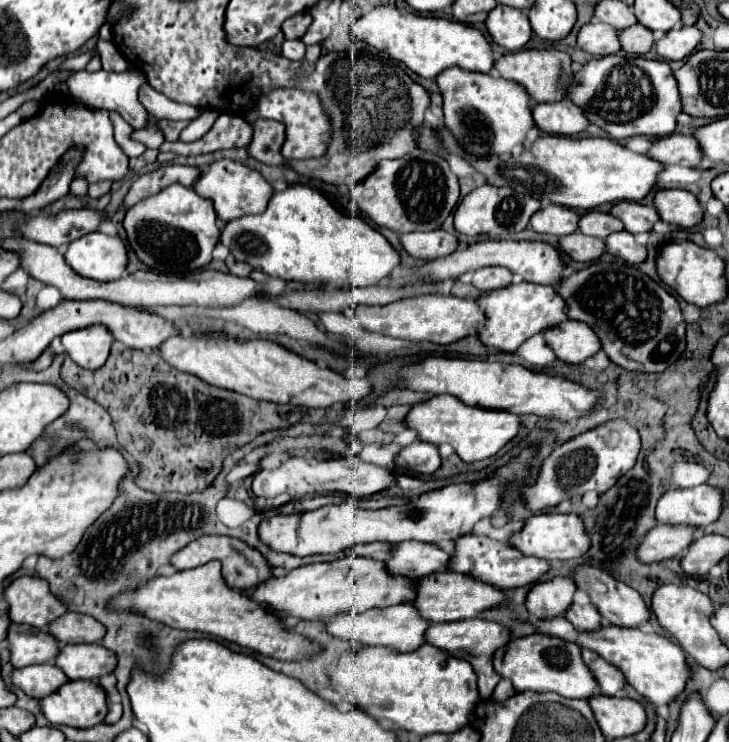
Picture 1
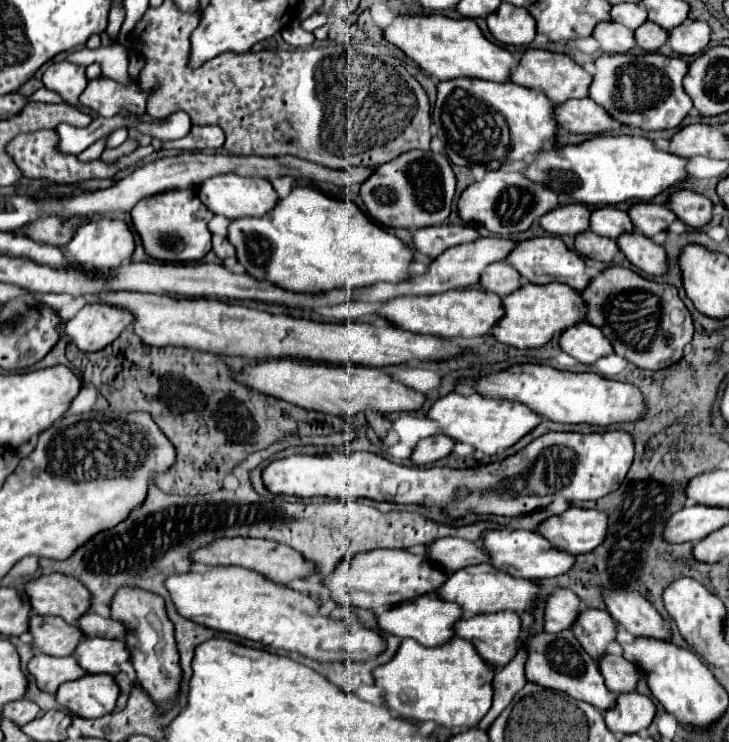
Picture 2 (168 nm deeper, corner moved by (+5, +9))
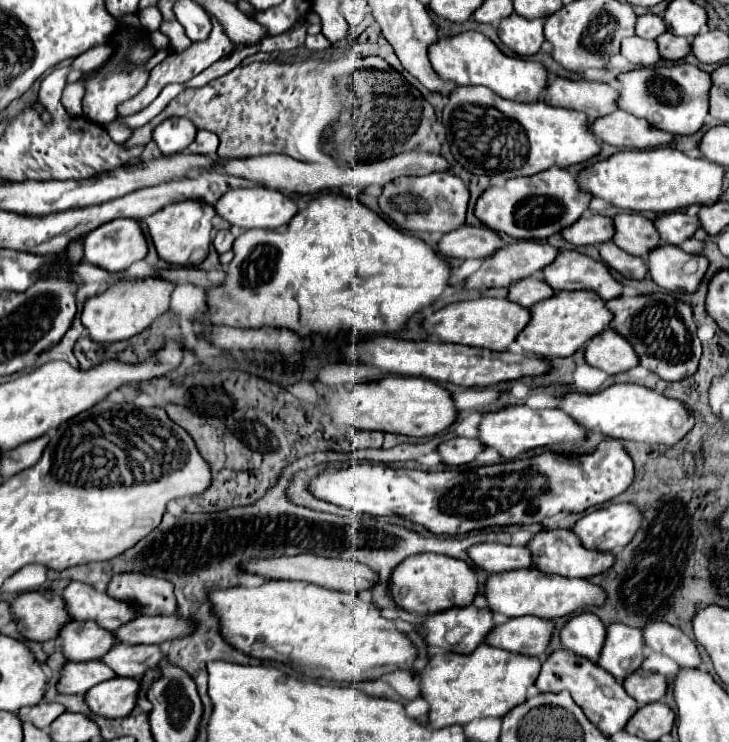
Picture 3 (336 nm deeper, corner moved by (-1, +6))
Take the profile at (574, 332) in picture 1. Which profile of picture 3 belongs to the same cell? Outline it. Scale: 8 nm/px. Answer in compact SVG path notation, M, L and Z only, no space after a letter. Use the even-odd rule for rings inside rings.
M612 329L602 331L586 343L584 359L588 365L602 369L608 375L616 375L638 365L632 345Z

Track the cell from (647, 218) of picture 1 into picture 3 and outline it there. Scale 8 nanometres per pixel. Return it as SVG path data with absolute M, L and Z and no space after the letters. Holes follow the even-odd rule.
M674 211L674 213L664 213L654 219L654 227L660 233L662 243L672 243L680 245L682 241L690 239L698 227L698 219L694 215Z

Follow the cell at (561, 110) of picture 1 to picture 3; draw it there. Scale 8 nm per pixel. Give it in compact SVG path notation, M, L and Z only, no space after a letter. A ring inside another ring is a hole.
M620 109L612 111L612 115L594 119L590 123L590 131L598 141L618 149L652 149L674 139L674 135L652 127L646 119L638 119Z

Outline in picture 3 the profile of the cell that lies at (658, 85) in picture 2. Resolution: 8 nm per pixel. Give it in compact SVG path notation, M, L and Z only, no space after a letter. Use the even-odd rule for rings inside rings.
M664 63L654 67L640 67L618 75L620 99L616 99L618 109L628 111L640 119L646 119L654 127L668 131L672 135L692 135L696 133L708 115L708 89L712 85L710 73L700 71L690 63Z

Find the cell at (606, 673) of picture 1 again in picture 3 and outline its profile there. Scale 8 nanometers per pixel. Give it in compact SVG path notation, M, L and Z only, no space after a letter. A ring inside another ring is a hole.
M636 669L632 675L628 675L622 681L622 687L636 699L640 705L648 705L654 701L660 701L666 693L666 677L660 673Z

